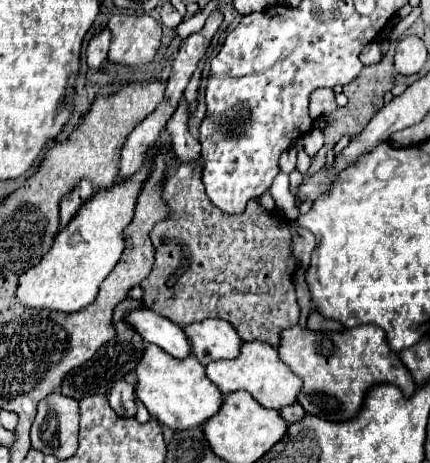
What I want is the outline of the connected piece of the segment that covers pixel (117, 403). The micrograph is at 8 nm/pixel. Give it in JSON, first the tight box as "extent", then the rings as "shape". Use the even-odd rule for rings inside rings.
{"extent":[108,380,136,418],"shape":[[[118,380],[112,390],[108,392],[108,400],[112,410],[122,418],[136,416],[136,398],[134,398],[134,384],[128,380]]]}

